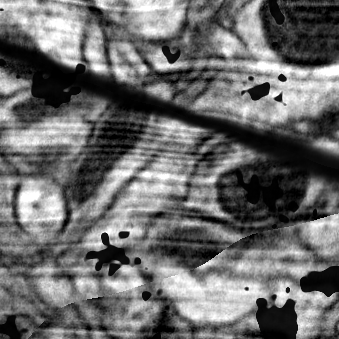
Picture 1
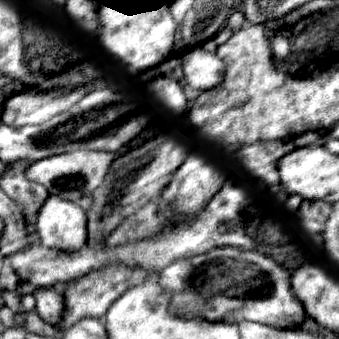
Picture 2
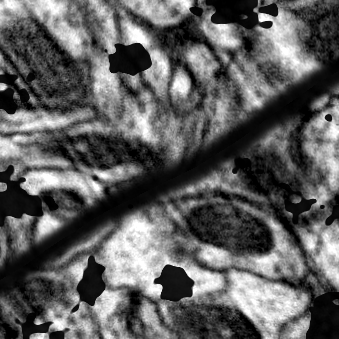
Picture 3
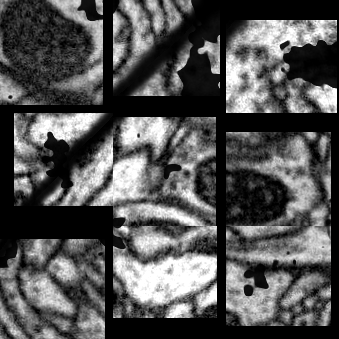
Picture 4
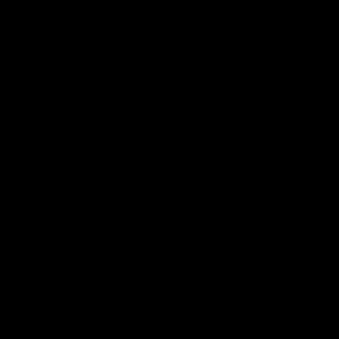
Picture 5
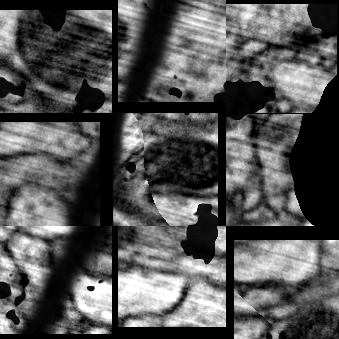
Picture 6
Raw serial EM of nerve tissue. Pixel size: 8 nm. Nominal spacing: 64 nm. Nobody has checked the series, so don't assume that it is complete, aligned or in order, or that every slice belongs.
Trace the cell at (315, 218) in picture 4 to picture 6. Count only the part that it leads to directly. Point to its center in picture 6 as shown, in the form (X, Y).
(253, 196)

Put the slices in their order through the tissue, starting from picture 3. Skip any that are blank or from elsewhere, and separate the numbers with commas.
3, 2, 1, 4, 6

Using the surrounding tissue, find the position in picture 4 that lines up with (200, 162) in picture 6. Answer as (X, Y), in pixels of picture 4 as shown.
(262, 196)

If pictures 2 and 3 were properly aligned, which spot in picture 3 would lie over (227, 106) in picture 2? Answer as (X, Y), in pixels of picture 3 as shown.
(261, 78)

